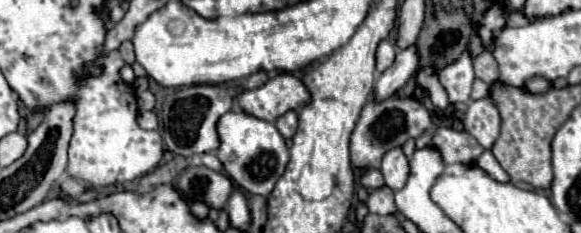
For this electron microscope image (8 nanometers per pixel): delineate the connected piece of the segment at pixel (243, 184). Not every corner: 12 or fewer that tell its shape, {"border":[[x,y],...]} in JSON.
{"border":[[230,110],[216,124],[224,172],[268,198],[288,164],[272,122]]}

